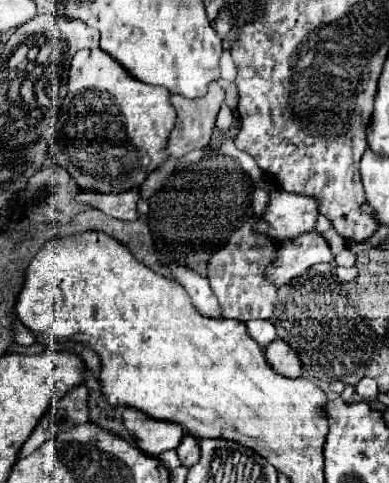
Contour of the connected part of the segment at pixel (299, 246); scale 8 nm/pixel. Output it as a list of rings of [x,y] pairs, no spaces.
[[[312,230],[298,238],[282,242],[282,250],[278,252],[276,262],[266,268],[266,274],[278,286],[284,286],[318,262],[328,262],[332,268],[336,268],[330,244],[320,232]]]

